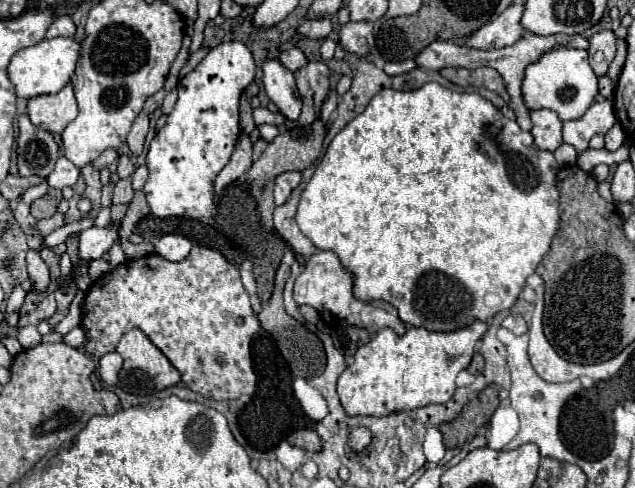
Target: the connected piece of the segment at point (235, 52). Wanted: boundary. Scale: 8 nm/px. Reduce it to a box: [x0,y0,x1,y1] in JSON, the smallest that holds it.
[143,43,255,219]

